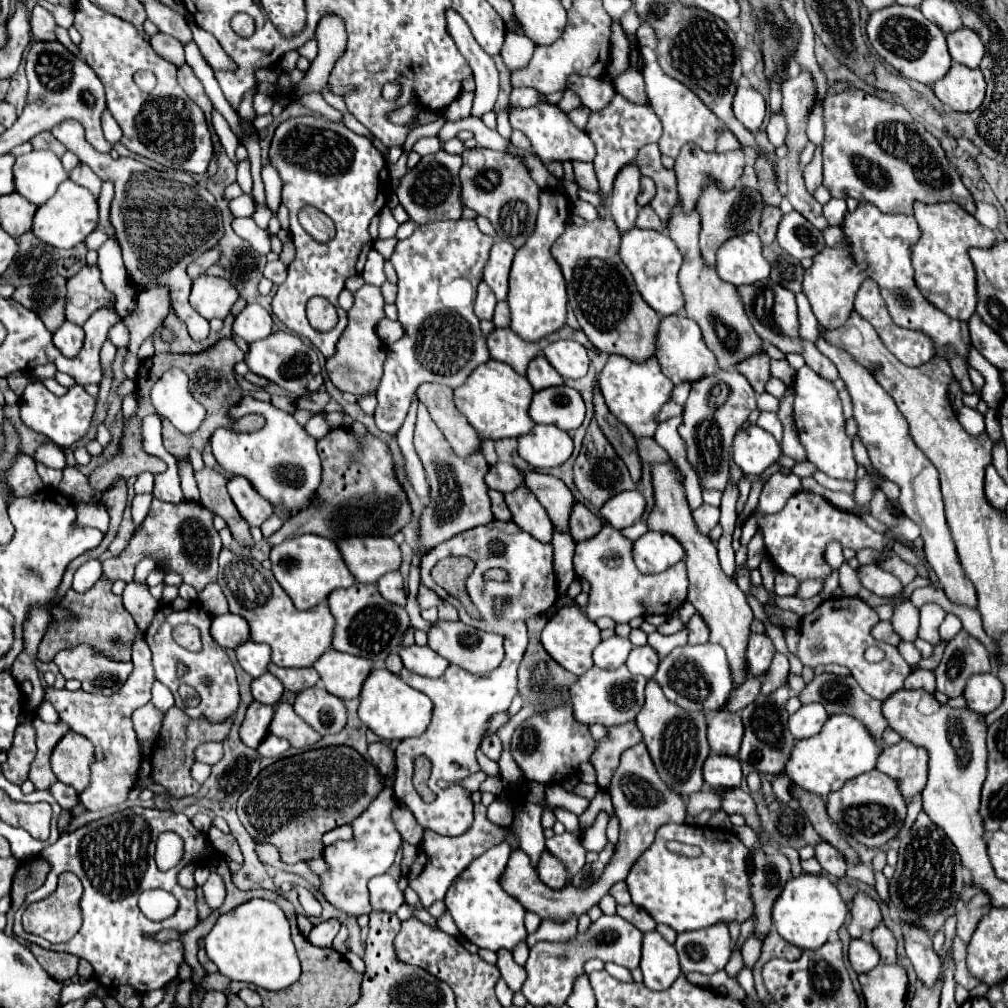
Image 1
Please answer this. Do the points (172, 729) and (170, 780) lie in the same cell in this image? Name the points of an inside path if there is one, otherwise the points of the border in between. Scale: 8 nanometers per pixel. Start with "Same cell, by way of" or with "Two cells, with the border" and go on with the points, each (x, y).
Same cell, by way of (170, 755)

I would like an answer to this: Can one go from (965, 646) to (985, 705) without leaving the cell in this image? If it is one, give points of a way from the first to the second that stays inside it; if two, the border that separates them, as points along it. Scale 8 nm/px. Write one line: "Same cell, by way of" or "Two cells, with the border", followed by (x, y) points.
Two cells, with the border (963, 696), (965, 686), (967, 685), (969, 678), (972, 678), (975, 674), (986, 674), (989, 672), (993, 672)

